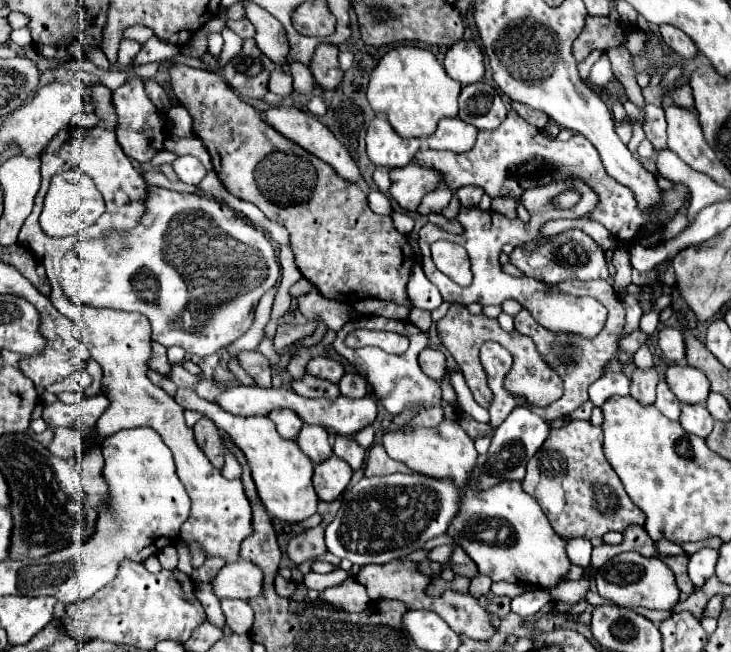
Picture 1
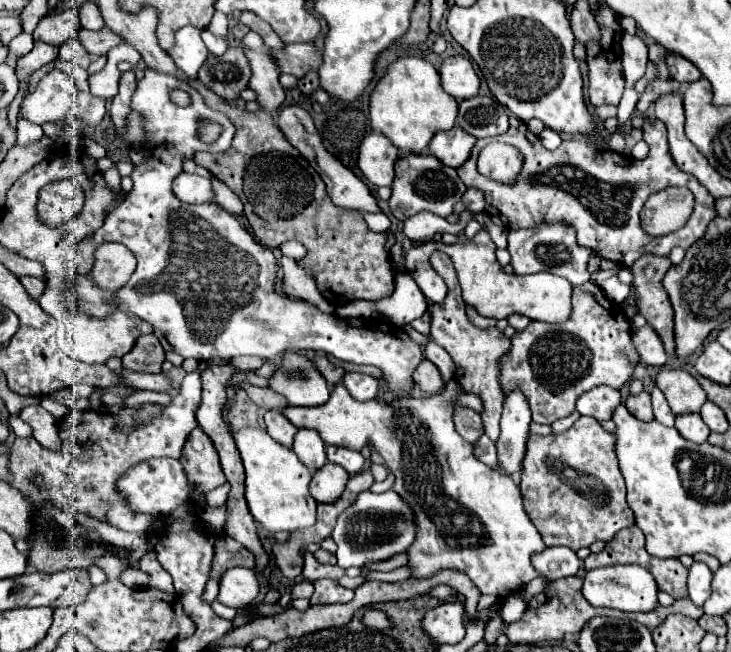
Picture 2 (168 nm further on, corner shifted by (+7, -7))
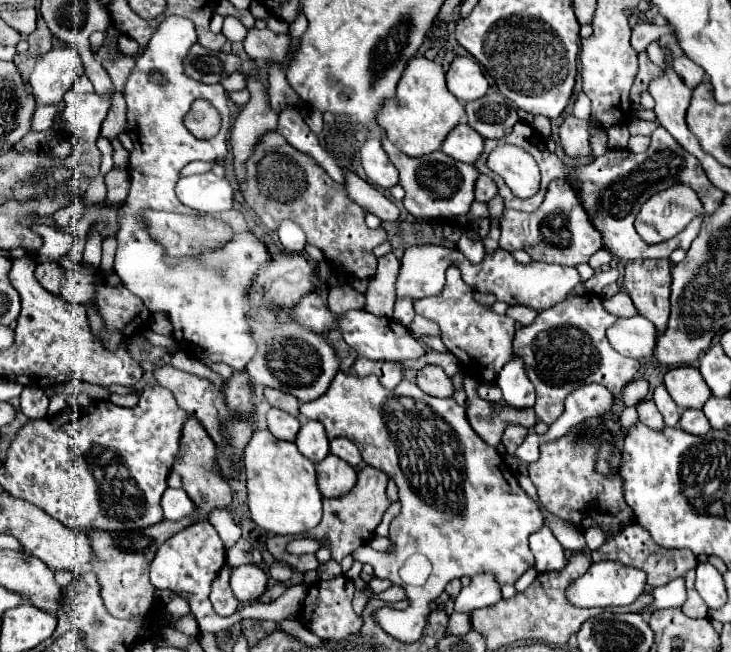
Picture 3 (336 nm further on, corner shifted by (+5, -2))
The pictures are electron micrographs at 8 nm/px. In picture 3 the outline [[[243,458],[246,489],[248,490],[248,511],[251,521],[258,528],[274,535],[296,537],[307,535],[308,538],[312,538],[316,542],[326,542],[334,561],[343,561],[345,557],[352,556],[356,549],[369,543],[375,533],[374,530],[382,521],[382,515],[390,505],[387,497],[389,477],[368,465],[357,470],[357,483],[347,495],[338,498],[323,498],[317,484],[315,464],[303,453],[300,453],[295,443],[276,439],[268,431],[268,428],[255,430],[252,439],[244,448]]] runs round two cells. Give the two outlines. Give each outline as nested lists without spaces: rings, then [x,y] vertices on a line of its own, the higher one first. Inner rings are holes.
[[[268,428],[255,430],[252,439],[244,448],[243,458],[248,490],[248,511],[251,521],[258,528],[274,535],[300,537],[319,525],[320,520],[323,519],[323,496],[318,488],[315,464],[300,453],[295,443],[276,439]]]
[[[366,467],[357,470],[357,483],[347,495],[338,498],[323,498],[323,519],[319,525],[307,532],[308,538],[325,544],[332,552],[334,561],[343,561],[359,547],[369,543],[374,535],[374,530],[382,521],[382,515],[389,508],[390,501],[387,497],[387,484],[389,477],[374,469]]]

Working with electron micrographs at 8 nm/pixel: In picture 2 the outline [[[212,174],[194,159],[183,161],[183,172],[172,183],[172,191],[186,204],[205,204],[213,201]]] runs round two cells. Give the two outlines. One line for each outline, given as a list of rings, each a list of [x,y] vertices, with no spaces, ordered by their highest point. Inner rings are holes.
[[[185,159],[183,161],[183,171],[196,174],[196,175],[200,175],[205,178],[213,177],[212,174],[210,174],[210,172],[206,170],[206,168],[204,168],[203,166],[199,166],[199,164],[196,164],[194,159]]]
[[[183,171],[174,178],[171,187],[175,197],[186,204],[205,204],[213,201],[211,178]]]

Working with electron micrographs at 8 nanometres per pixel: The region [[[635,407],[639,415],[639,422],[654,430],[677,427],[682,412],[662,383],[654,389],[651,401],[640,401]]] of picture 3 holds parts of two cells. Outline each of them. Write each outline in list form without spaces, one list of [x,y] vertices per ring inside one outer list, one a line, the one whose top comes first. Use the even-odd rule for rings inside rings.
[[[658,384],[654,389],[652,400],[656,404],[656,408],[663,416],[665,427],[677,427],[681,417],[681,409],[676,406],[674,399],[668,394],[668,390],[664,387],[664,384]]]
[[[653,400],[640,401],[635,407],[639,415],[639,422],[654,430],[663,430],[665,428],[663,416],[656,408]]]

